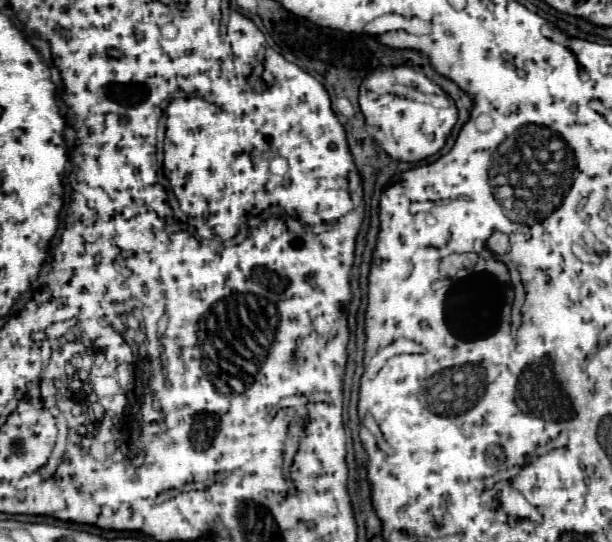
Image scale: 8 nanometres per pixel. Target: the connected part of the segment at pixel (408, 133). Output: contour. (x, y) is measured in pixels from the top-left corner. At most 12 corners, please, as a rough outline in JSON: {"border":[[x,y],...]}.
{"border":[[392,68],[400,84],[442,104],[360,96],[370,136],[394,158],[420,162],[446,144],[458,110],[424,74]]}

